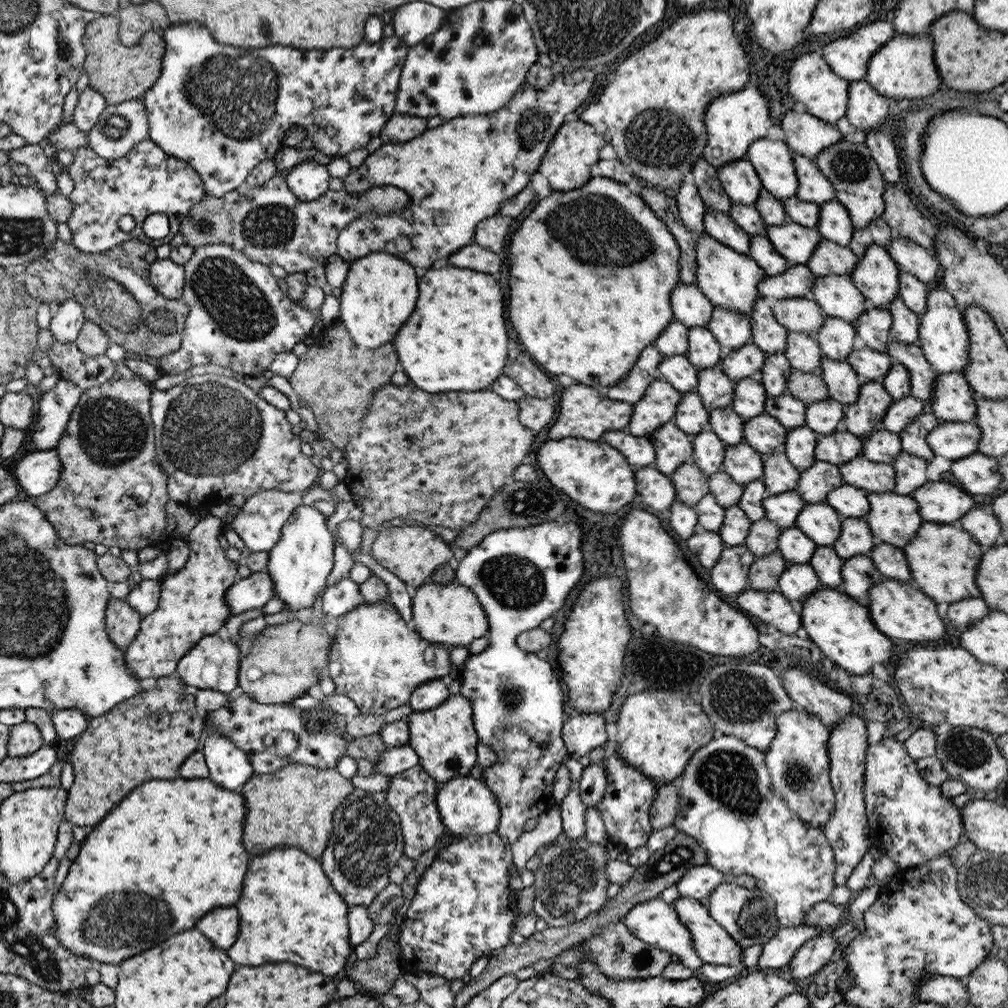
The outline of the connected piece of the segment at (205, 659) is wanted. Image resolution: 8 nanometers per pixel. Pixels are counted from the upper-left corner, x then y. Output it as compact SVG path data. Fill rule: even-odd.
M205 634L187 650L176 664L176 671L181 681L196 690L213 690L222 694L238 691L237 672L239 666L239 649L231 640L222 640L215 634Z

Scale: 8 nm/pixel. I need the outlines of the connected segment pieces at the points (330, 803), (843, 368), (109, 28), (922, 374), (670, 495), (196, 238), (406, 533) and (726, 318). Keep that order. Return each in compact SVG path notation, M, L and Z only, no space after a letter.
M285 764L275 772L254 775L243 784L241 797L245 798L245 826L243 826L243 846L249 854L257 856L263 852L269 852L275 846L287 846L287 848L297 848L318 860L325 846L327 838L331 832L332 819L335 813L335 806L353 790L353 785L349 779L345 779L334 768L319 770L313 766L299 764Z
M823 355L819 370L828 398L837 400L844 406L849 406L857 400L862 381L851 365L845 361L830 360Z
M100 15L85 26L82 45L85 49L82 72L88 76L88 86L103 96L105 104L115 106L125 100L141 99L142 94L151 88L161 70L161 56L165 43L159 32L146 32L140 42L125 46L117 38L118 17Z
M892 339L887 340L887 346L887 355L891 360L903 365L909 373L910 396L922 402L923 412L931 413L936 372L923 357L923 352L918 345L897 342Z
M653 465L634 468L633 478L635 492L645 506L653 510L667 510L676 501L675 489L669 476L655 469Z
M206 194L181 220L179 234L184 244L198 247L227 242L231 230L230 217L222 200Z
M415 525L391 526L378 531L371 544L369 554L377 564L394 574L407 586L421 586L439 564L445 564L451 557L449 544L444 543L437 533Z
M713 306L711 318L707 320L705 328L709 329L713 338L719 343L721 357L741 349L743 344L747 344L751 340L749 317L739 314L735 310L725 310L725 308Z

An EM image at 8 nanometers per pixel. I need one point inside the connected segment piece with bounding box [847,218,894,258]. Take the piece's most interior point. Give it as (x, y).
(878, 233)

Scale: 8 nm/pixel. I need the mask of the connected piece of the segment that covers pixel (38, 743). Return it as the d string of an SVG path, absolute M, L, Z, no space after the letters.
M29 722L11 726L6 749L7 757L20 758L28 756L43 747L43 740L37 727Z

